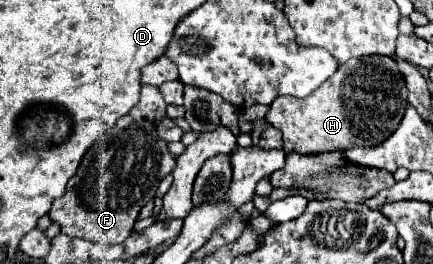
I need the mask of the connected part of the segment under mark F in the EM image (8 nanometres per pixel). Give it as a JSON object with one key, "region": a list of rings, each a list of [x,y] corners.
{"region":[[[153,85],[141,87],[139,103],[121,117],[81,159],[77,173],[69,179],[63,197],[53,201],[51,221],[61,225],[61,233],[85,241],[123,243],[137,221],[139,211],[155,197],[163,177],[167,177],[177,159],[169,153],[167,141],[157,135],[157,125],[165,119],[165,99]]]}

